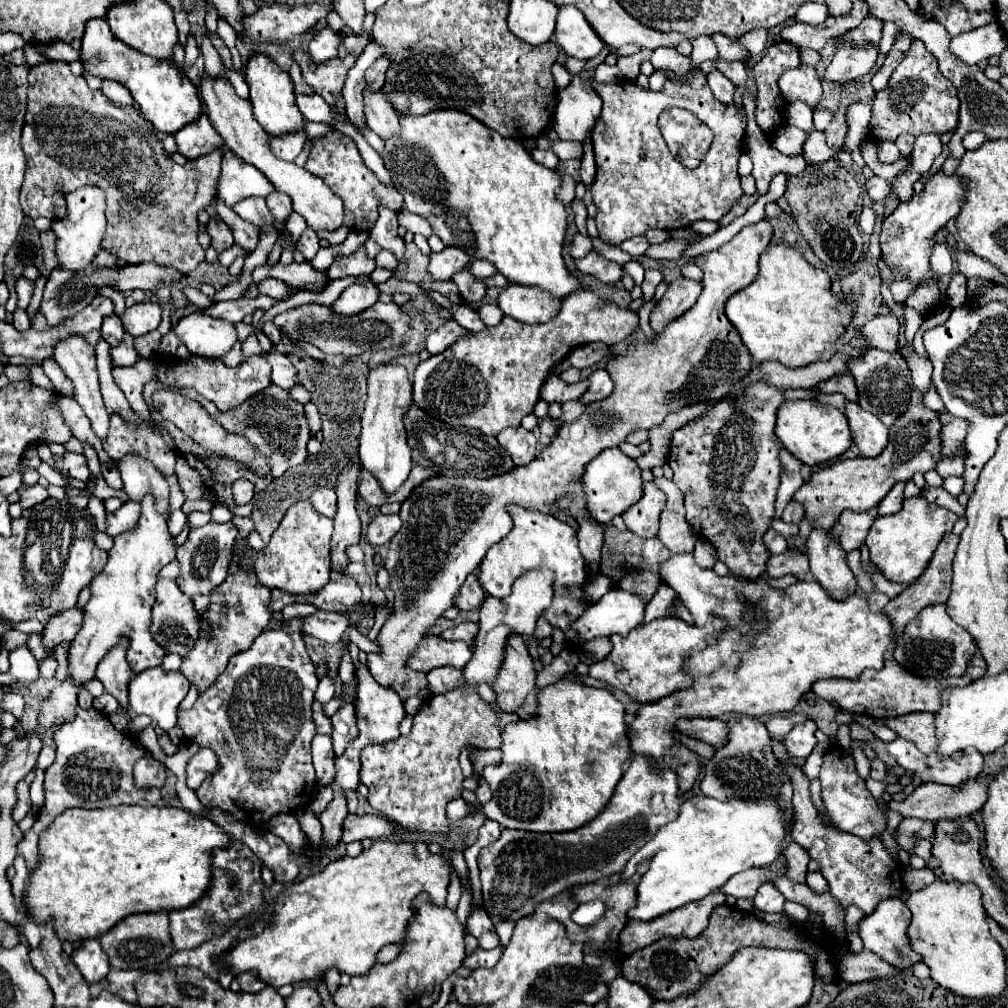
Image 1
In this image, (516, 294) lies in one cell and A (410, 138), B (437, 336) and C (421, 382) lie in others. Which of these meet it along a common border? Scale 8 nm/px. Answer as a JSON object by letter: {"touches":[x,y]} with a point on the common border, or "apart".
{"A":{"touches":[537,288]},"B":"apart","C":{"touches":[535,323]}}

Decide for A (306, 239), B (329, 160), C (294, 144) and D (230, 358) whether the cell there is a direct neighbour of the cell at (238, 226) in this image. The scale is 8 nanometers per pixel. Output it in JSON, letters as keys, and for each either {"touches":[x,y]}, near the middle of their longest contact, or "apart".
{"A":"apart","B":"apart","C":"apart","D":"apart"}

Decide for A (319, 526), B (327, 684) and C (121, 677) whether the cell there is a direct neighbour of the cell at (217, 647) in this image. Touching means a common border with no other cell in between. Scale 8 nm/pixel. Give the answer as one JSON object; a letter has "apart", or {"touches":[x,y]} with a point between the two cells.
{"A":{"touches":[255,577]},"B":"apart","C":"apart"}

